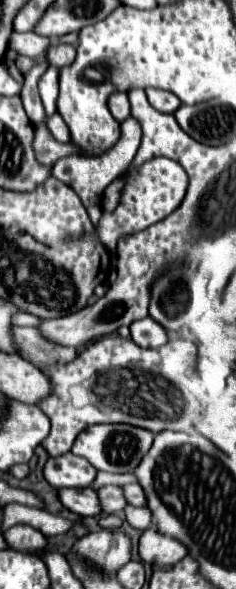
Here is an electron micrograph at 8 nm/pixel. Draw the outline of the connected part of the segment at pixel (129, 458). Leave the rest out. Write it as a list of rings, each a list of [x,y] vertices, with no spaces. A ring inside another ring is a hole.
[[[96,424],[96,426],[88,426],[76,438],[72,446],[72,454],[86,458],[96,470],[124,474],[124,472],[132,472],[140,464],[140,460],[150,450],[152,442],[154,442],[154,434],[146,428],[138,428],[130,424]]]

